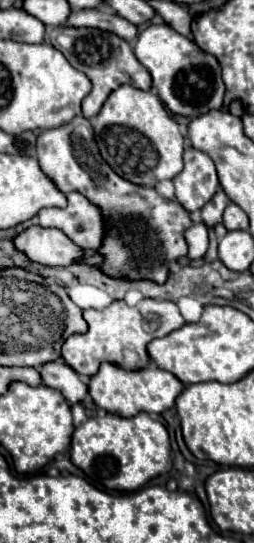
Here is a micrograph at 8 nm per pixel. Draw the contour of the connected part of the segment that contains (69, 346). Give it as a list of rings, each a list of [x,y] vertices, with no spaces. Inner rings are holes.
[[[142,299],[134,307],[128,307],[124,301],[114,301],[104,311],[86,309],[84,317],[90,327],[88,333],[86,335],[70,335],[70,339],[66,339],[66,343],[62,347],[62,357],[76,373],[86,375],[86,377],[96,375],[104,361],[120,365],[122,349],[136,351],[140,355],[142,367],[146,367],[150,363],[150,357],[146,351],[148,343],[156,337],[166,337],[168,333],[180,329],[186,323],[184,317],[180,315],[176,303],[160,301],[160,299]]]

